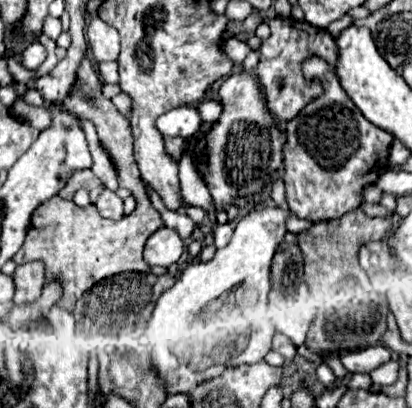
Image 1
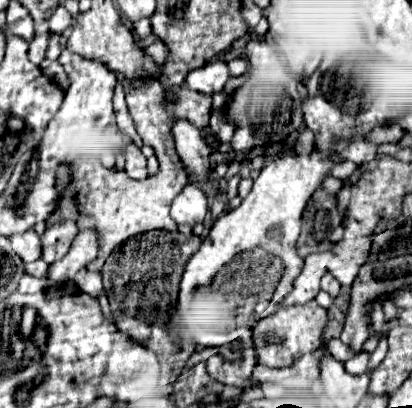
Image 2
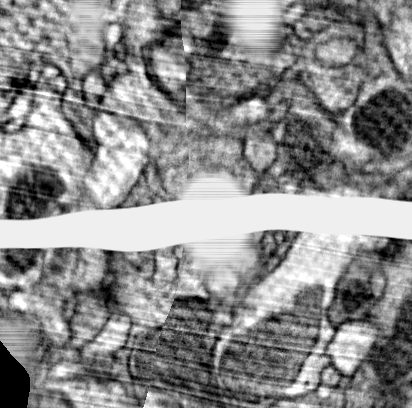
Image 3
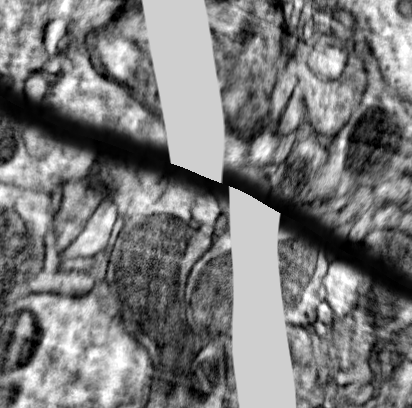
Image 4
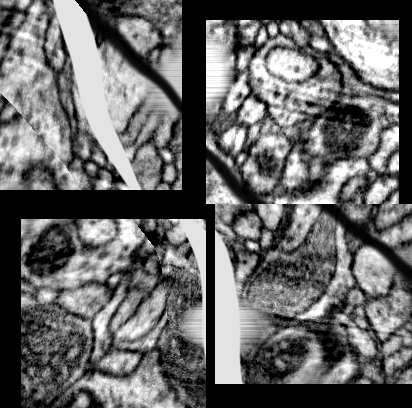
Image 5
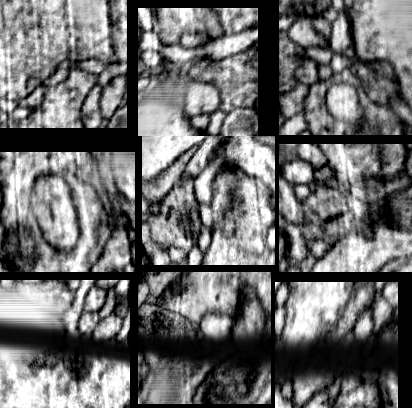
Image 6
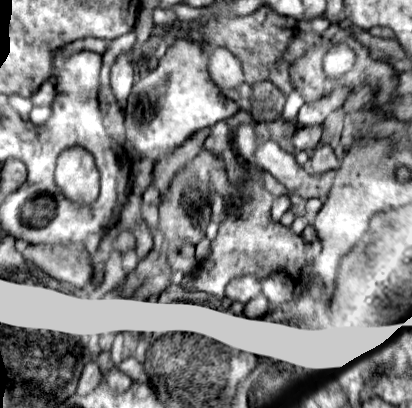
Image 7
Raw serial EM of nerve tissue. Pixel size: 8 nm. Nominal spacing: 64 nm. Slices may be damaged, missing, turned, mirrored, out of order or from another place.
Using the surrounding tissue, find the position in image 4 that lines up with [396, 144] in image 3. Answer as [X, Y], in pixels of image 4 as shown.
[379, 168]

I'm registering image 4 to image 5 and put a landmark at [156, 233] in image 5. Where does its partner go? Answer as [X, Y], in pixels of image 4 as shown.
[124, 176]

